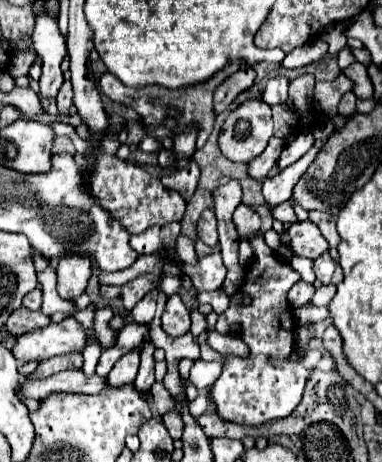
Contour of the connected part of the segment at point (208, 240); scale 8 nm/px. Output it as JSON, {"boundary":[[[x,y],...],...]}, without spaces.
{"boundary":[[[206,209],[198,219],[198,239],[206,245],[218,243],[218,231],[216,231],[216,215],[212,209]]]}

